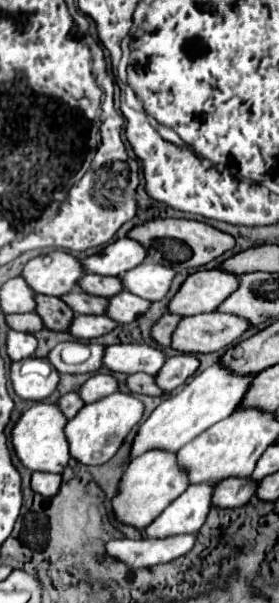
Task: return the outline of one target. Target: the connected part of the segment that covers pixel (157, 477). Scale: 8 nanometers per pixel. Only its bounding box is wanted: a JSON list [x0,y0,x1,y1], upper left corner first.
[112,449,190,527]

